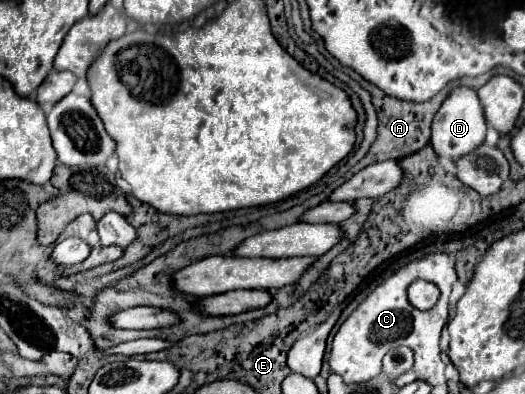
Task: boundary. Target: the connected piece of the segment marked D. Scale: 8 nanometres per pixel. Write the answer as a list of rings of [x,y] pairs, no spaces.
[[[469,86],[453,88],[433,118],[433,136],[431,136],[433,148],[437,150],[437,154],[447,154],[449,160],[457,160],[459,156],[473,152],[483,140],[485,140],[485,116],[477,92]]]

